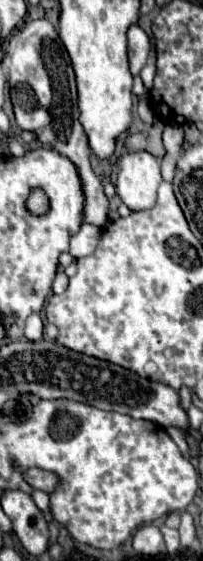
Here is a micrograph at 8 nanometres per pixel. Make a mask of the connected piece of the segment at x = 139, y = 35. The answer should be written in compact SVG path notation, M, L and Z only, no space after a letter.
M133 25L127 31L127 39L129 39L127 51L129 51L131 75L139 75L141 67L147 63L147 57L149 57L149 51L151 51L151 41L149 41L147 33L139 25Z

